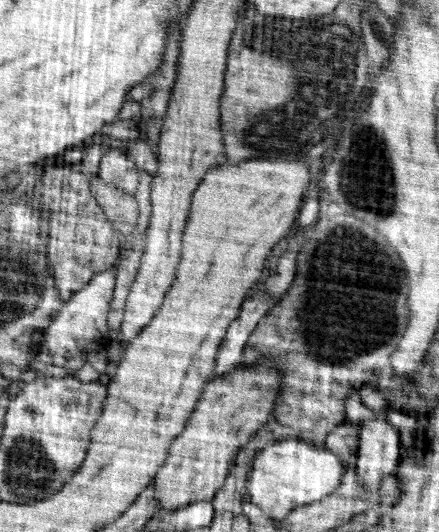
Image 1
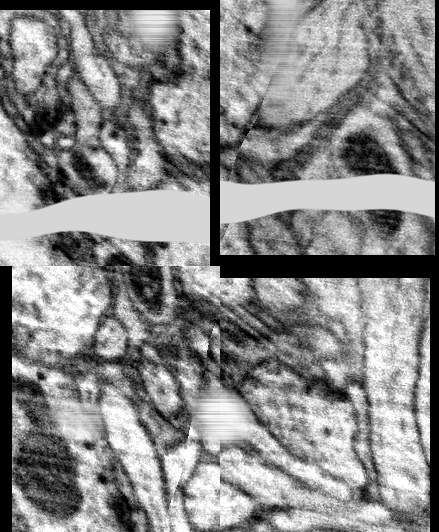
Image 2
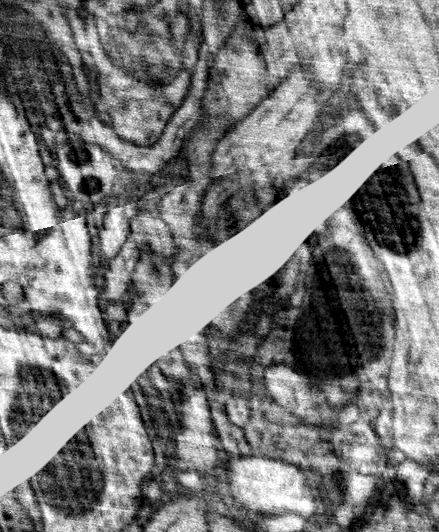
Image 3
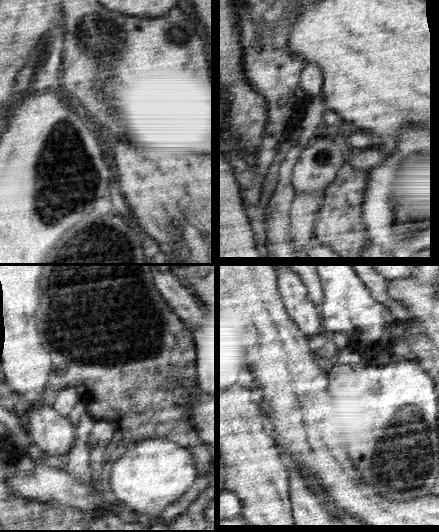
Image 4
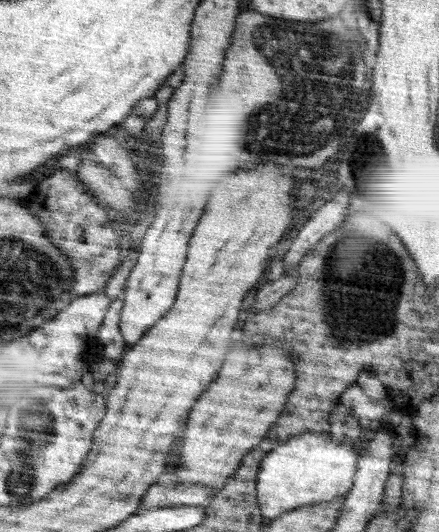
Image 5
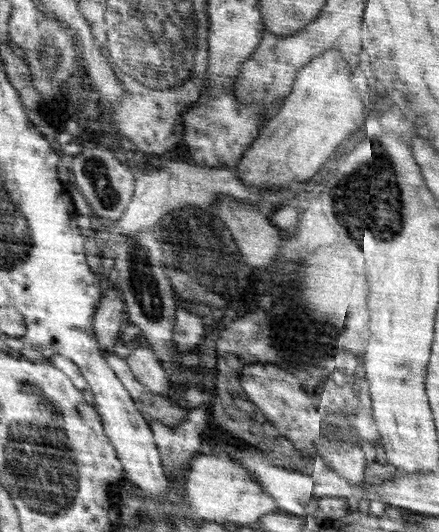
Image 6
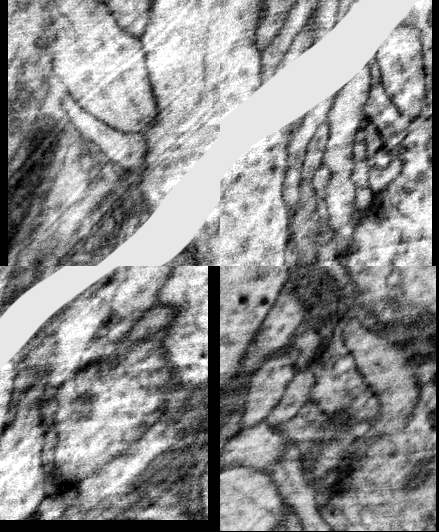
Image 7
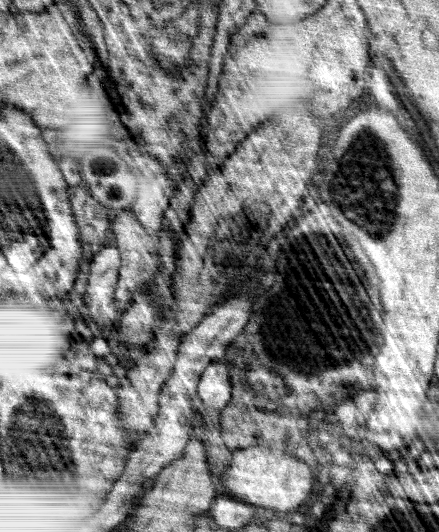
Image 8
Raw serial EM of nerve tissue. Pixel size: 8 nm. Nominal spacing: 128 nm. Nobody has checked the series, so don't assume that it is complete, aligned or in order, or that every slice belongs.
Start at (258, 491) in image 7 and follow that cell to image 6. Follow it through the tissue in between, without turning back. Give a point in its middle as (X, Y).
(218, 489)

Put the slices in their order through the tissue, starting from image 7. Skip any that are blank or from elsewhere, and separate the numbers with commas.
7, 2, 6, 3, 8, 4, 1, 5

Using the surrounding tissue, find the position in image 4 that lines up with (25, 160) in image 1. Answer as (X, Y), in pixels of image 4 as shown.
(404, 150)

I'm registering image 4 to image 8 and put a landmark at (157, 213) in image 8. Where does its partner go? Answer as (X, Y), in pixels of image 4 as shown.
(272, 203)

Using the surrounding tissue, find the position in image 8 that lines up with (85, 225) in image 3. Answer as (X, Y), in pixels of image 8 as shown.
(82, 242)

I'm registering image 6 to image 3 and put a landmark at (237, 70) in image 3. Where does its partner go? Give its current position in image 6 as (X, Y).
(251, 78)

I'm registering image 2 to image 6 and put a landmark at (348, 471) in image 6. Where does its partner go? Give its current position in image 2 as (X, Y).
(340, 491)

